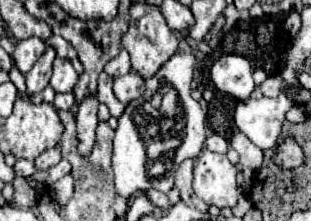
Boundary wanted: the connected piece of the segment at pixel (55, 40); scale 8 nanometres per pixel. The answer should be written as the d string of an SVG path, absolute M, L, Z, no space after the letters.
M50 35L48 41L46 41L46 45L52 47L58 57L64 57L64 59L74 59L74 57L76 57L74 47L72 47L66 39L62 39L60 35Z

